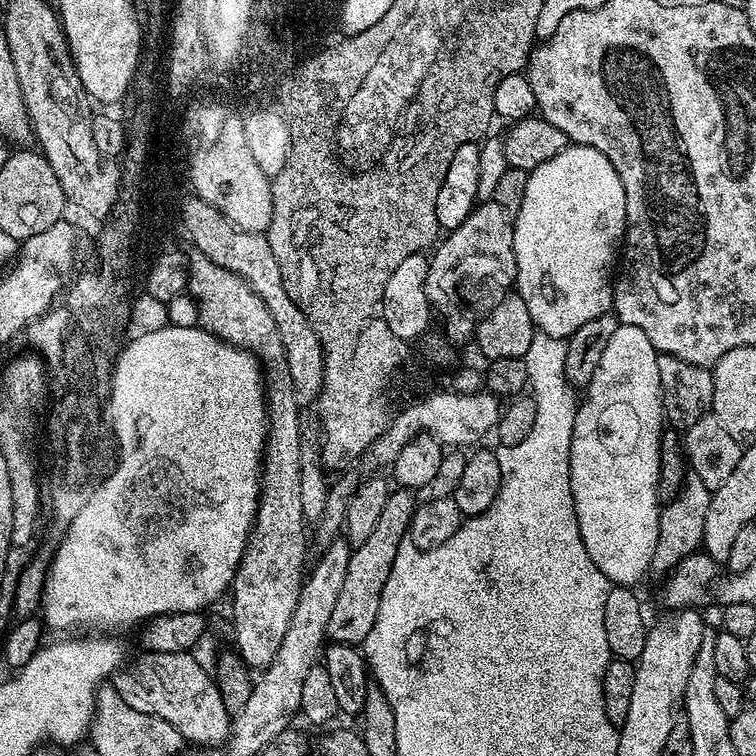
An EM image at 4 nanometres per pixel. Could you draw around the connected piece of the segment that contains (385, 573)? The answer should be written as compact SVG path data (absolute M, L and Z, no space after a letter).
M402 487L389 491L386 506L378 517L378 523L374 525L370 538L352 548L350 566L346 566L346 578L342 582L342 590L338 594L328 623L327 639L331 643L360 646L370 634L370 630L374 630L374 618L378 618L378 602L382 598L382 586L386 586L386 578L390 578L398 546L409 535L412 516L417 505L417 497L411 491Z

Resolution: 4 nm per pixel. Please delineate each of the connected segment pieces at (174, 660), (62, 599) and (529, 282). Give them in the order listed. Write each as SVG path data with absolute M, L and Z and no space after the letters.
M145 651L140 655L144 656L115 673L114 687L122 702L126 702L126 706L134 706L134 710L142 710L142 714L150 714L162 718L162 722L170 722L170 726L174 726L174 730L178 730L178 734L189 745L223 745L228 739L230 715L209 669L198 666L191 651Z
M167 326L151 331L144 330L140 334L141 336L137 340L129 342L128 348L121 350L120 357L116 360L116 369L112 372L112 378L110 374L110 395L106 400L106 416L110 421L110 427L115 436L115 447L118 449L118 455L115 457L115 468L110 472L108 484L105 484L104 488L92 488L83 501L85 504L81 508L79 505L75 509L74 515L67 521L67 523L69 522L68 529L65 530L64 537L61 538L60 545L56 548L56 557L53 560L51 558L50 563L47 565L45 587L48 613L42 616L42 620L49 629L76 628L79 624L85 624L88 628L128 628L131 624L140 626L151 620L154 616L168 616L171 612L200 612L201 610L205 610L204 608L210 607L223 592L225 595L231 589L232 579L236 577L240 559L244 553L245 546L248 544L248 535L252 533L252 524L256 521L256 507L260 501L260 469L264 463L264 443L268 437L268 402L264 395L265 381L262 379L262 365L260 361L252 353L247 352L245 348L235 348L233 344L228 344L225 340L220 340L217 336L212 336L199 326L193 328Z
M569 143L567 148L563 148L558 154L554 154L554 158L550 158L548 162L542 162L533 172L528 173L528 196L522 198L522 206L514 216L516 219L514 224L514 254L518 261L514 286L519 296L526 300L526 308L530 310L532 323L536 325L539 331L550 334L559 340L564 340L572 336L583 323L590 322L591 319L613 311L613 269L618 264L618 251L622 246L620 237L623 237L626 227L626 190L622 188L622 182L618 180L618 170L614 170L614 166L610 166L610 158L606 158L606 154L598 154L598 150L594 150L590 146Z

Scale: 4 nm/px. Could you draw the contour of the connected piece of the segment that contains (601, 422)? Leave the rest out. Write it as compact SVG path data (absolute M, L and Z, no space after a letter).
M619 323L617 330L610 337L610 342L606 345L606 350L602 353L602 358L599 359L598 368L594 372L594 376L590 379L587 387L583 389L582 399L579 401L576 417L574 418L574 430L572 431L572 441L570 442L570 490L574 494L574 510L578 518L578 530L582 534L582 542L586 546L586 554L590 554L590 562L594 562L594 566L598 566L598 570L602 574L606 574L606 578L616 586L636 586L636 583L643 578L644 575L649 575L652 567L652 559L654 558L654 546L658 546L658 522L660 521L660 509L662 507L662 499L660 500L660 435L666 429L666 421L664 419L664 403L662 402L662 386L658 378L658 353L654 345L650 342L650 338L646 338L646 334L642 334L642 330L638 330L638 326L626 326Z

